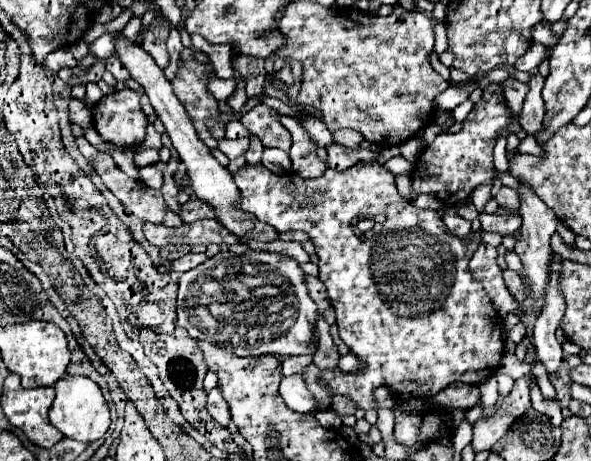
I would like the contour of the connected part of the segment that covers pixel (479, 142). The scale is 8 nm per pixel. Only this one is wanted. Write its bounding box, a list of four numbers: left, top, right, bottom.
[409,83,511,205]

